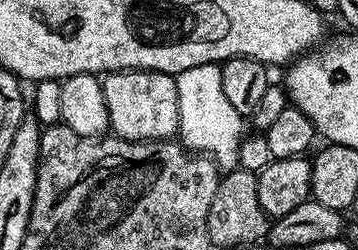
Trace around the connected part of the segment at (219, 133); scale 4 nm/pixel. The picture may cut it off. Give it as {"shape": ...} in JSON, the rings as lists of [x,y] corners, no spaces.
{"shape":[[[217,63],[197,65],[175,76],[177,105],[179,106],[178,142],[188,151],[206,155],[213,160],[220,172],[234,171],[239,167],[239,142],[245,138],[245,116],[233,109],[225,98],[221,86],[221,66]]]}

